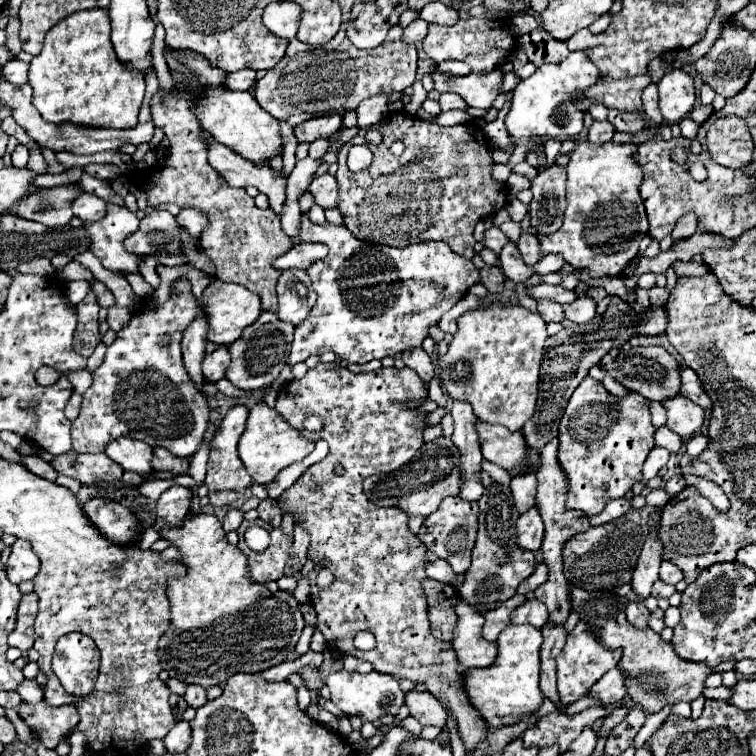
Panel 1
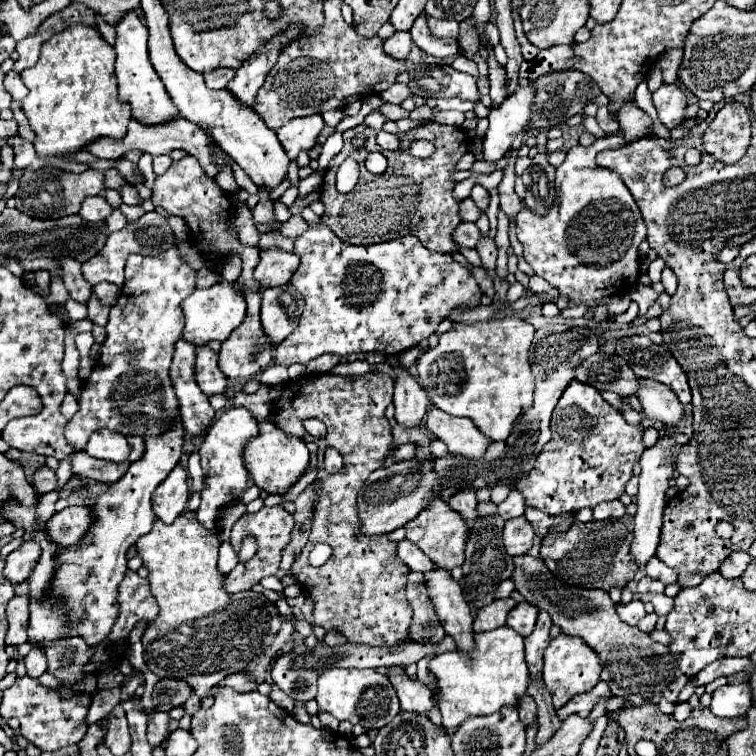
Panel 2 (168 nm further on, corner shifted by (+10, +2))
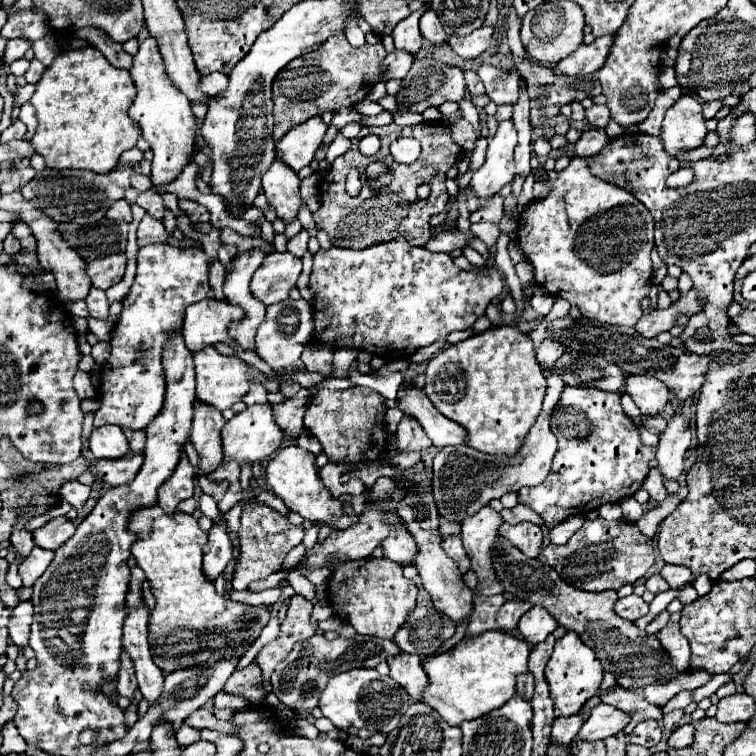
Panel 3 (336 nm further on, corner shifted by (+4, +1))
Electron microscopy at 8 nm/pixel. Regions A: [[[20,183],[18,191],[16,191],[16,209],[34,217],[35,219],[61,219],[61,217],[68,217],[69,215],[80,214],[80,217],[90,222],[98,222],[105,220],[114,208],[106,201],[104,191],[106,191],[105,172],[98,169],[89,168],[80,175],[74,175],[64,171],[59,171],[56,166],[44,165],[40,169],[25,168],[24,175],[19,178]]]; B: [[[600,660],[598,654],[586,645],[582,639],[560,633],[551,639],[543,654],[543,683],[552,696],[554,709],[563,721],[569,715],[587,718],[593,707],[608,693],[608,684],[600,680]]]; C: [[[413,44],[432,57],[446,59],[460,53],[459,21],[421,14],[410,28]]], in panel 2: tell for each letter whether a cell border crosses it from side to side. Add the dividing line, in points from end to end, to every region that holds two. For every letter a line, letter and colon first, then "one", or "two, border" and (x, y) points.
A: two, border (103, 194), (88, 196), (81, 203), (79, 213)
B: two, border (599, 679), (593, 687), (576, 694), (557, 710)
C: two, border (427, 17), (427, 27), (433, 34), (440, 38), (451, 37), (457, 40)

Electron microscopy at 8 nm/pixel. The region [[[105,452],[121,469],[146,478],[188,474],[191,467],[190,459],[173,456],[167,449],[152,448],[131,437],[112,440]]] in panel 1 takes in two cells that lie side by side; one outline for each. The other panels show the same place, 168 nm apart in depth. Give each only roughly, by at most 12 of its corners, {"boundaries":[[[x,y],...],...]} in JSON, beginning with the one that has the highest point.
{"boundaries":[[[131,437],[112,440],[107,457],[131,473],[152,477],[154,448]],[[154,448],[152,468],[160,477],[188,474],[191,461]]]}

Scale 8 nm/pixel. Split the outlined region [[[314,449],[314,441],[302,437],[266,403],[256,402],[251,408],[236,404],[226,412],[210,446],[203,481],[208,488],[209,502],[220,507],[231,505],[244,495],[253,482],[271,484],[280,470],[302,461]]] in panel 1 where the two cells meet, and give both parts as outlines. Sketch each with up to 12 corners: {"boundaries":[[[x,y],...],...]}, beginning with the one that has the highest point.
{"boundaries":[[[262,401],[237,451],[253,482],[271,484],[314,441]],[[249,408],[226,412],[213,437],[203,485],[224,507],[253,485],[237,451]]]}

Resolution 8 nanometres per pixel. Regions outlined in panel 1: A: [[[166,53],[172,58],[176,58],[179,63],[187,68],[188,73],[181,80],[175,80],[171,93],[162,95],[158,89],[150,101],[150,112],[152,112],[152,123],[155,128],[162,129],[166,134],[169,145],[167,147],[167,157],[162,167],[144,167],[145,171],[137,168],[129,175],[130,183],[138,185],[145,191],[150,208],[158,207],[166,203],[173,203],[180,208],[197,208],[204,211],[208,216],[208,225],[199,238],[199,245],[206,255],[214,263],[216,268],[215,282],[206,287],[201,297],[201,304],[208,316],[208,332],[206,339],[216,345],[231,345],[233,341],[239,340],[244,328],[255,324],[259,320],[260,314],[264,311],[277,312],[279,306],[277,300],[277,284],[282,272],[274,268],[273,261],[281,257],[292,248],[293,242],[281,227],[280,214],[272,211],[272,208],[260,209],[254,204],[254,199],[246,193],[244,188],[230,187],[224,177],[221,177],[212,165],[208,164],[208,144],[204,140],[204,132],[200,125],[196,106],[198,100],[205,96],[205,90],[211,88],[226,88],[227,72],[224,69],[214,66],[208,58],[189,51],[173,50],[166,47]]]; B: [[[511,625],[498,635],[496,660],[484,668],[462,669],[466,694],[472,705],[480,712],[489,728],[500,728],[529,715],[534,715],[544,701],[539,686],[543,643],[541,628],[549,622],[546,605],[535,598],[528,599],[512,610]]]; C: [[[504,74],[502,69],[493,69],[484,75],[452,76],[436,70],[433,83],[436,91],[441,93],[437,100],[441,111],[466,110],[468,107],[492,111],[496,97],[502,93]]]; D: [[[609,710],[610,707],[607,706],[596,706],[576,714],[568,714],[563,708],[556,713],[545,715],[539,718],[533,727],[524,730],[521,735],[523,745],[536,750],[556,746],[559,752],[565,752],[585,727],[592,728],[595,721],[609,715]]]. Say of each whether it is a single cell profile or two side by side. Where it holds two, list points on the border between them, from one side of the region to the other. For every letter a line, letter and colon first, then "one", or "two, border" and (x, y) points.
A: two, border (215, 278), (235, 282), (255, 292), (259, 296), (262, 311)
B: two, border (511, 624), (532, 624), (540, 630)
C: two, border (441, 94), (444, 91), (453, 92), (469, 106)
D: one

